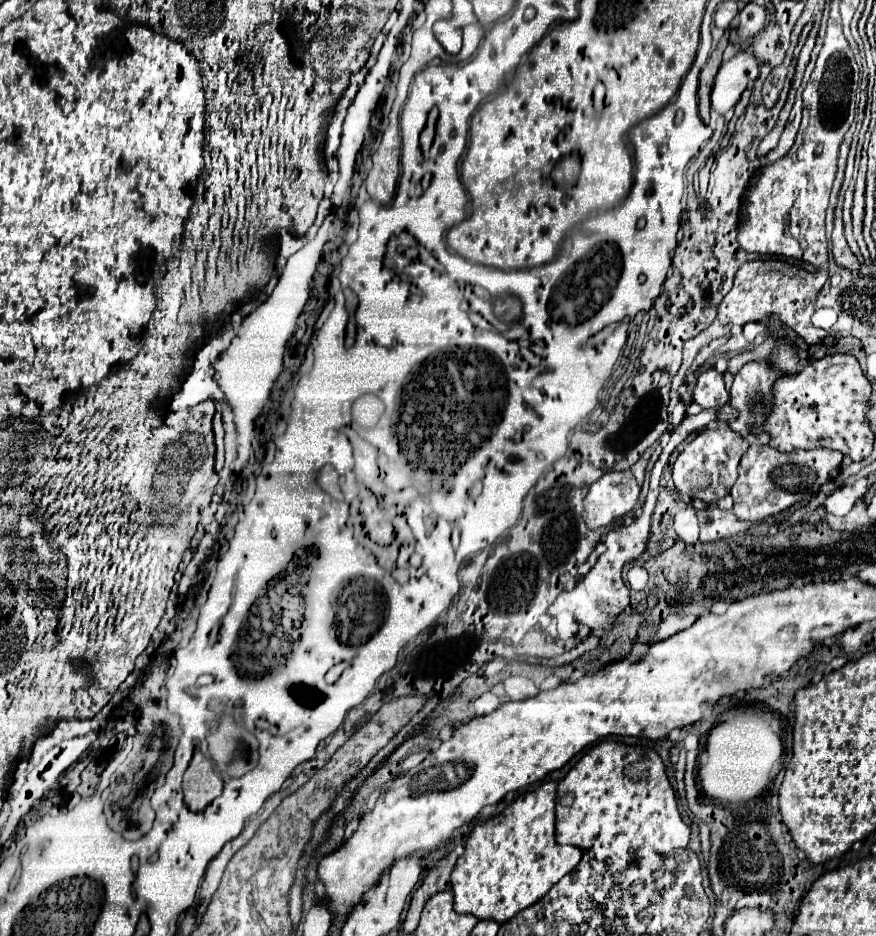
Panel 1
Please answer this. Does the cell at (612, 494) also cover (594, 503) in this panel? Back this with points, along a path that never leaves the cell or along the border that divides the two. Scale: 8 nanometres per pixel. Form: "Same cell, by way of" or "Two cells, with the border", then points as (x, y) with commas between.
Same cell, by way of (605, 500)

